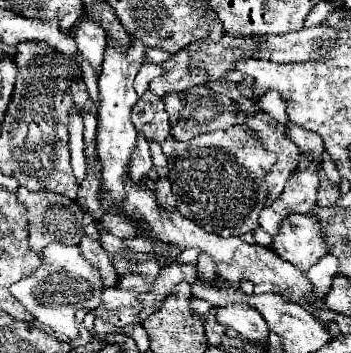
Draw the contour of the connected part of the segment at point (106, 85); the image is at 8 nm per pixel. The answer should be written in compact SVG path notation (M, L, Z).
M134 38L126 50L116 48L116 46L108 46L106 56L104 56L104 64L102 64L102 74L98 78L100 100L98 100L98 138L96 138L98 144L96 144L96 150L98 150L100 160L104 162L104 174L102 174L104 186L116 202L116 206L104 206L106 212L116 212L120 198L124 198L122 176L130 164L132 150L136 146L136 130L130 120L130 112L132 112L132 106L138 102L138 94L136 94L132 82L134 82L136 72L144 64L142 62L144 52L146 52L146 46Z

